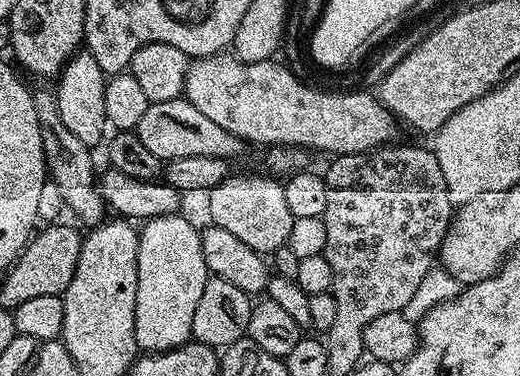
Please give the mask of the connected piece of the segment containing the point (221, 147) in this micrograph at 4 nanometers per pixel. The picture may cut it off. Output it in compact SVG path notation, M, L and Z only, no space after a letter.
M185 97L148 103L137 133L141 142L149 148L149 153L153 153L153 157L161 161L170 161L177 157L217 157L231 161L245 147L242 139L229 133L229 129L221 129L221 125L209 121L209 117L205 117L205 113L201 113L201 109L197 109L197 105L193 105Z

